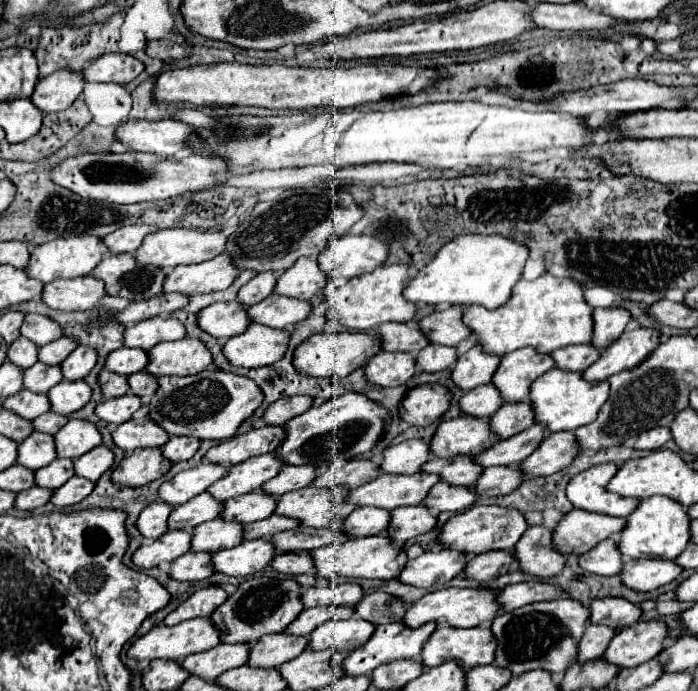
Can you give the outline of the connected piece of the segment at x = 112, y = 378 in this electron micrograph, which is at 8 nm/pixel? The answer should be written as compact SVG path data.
M101 370L97 376L97 384L101 386L101 392L105 398L123 396L129 392L129 386L125 386L125 378L117 374L109 374L107 370Z

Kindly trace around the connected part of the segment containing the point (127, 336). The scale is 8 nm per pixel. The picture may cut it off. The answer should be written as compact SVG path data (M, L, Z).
M149 318L141 320L135 326L125 328L123 344L125 348L141 348L149 350L165 340L181 340L185 338L185 326L177 318Z

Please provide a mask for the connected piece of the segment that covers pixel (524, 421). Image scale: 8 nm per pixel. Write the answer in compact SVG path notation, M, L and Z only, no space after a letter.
M529 402L503 404L489 418L489 426L501 440L511 438L513 434L519 434L533 426L533 410L529 410Z

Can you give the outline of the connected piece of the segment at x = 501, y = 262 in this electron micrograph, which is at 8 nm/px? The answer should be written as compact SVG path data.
M499 234L457 236L447 242L435 254L435 258L415 274L413 282L409 282L409 286L403 290L403 298L413 304L479 304L487 310L495 310L509 300L511 290L517 284L527 258L529 250L525 250L525 246Z

